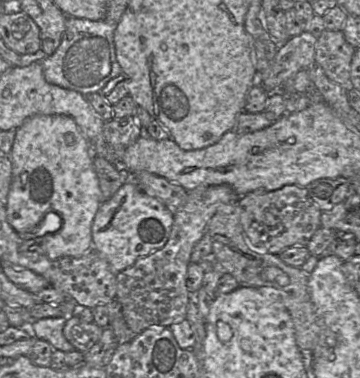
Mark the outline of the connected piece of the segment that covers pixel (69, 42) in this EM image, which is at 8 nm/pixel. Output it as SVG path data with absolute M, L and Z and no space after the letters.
M66 16L65 24L65 32L57 50L49 56L38 55L44 77L48 83L75 90L84 96L99 93L111 79L123 74L114 44L117 24L71 16Z

